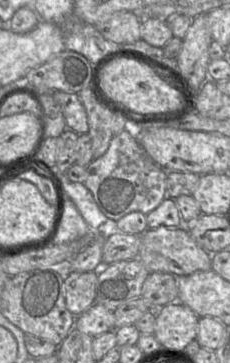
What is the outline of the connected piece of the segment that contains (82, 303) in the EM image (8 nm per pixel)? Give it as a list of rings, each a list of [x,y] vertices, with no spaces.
[[[66,271],[64,296],[67,309],[80,316],[95,303],[98,272]]]

